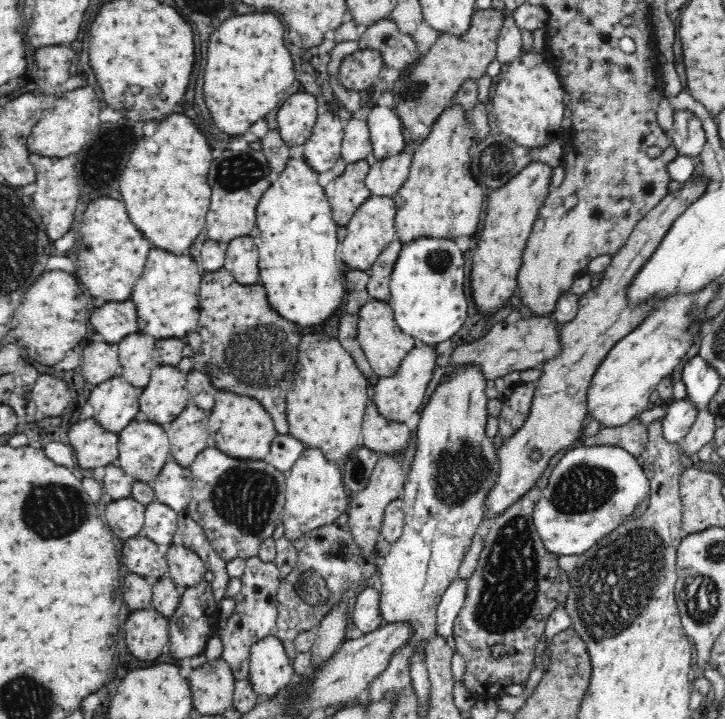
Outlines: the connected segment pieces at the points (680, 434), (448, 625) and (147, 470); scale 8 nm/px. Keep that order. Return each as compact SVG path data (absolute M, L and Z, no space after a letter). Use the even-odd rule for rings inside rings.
M690 397L673 401L661 422L662 433L666 440L672 443L680 442L692 428L697 414L698 409L690 401Z
M457 578L446 588L437 604L436 634L444 639L453 636L454 621L464 604L468 580Z
M132 420L118 433L116 464L136 481L152 482L168 462L171 446L163 425Z

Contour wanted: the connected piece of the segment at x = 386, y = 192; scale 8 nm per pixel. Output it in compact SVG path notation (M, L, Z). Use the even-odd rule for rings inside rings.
M405 151L398 153L369 166L365 185L372 195L391 197L406 182L412 167L412 156Z

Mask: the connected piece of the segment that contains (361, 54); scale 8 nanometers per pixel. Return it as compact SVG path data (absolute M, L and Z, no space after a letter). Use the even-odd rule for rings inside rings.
M360 49L344 58L340 64L338 82L348 91L358 91L363 95L371 92L374 80L384 67L382 54L376 50Z

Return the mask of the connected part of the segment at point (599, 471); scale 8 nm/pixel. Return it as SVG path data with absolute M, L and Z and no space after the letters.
M578 443L552 468L548 484L541 490L533 511L533 522L544 547L553 554L582 555L604 537L608 537L624 521L638 513L639 506L650 494L650 481L636 456L616 445L586 446Z

